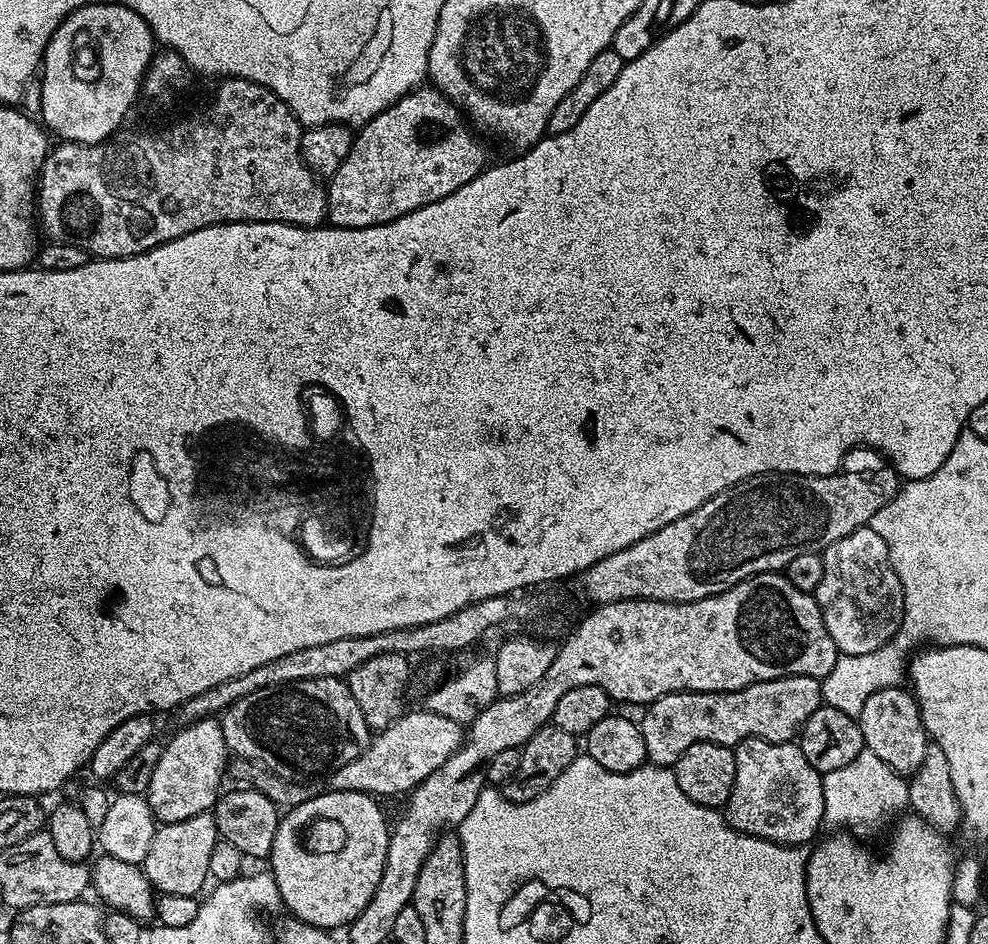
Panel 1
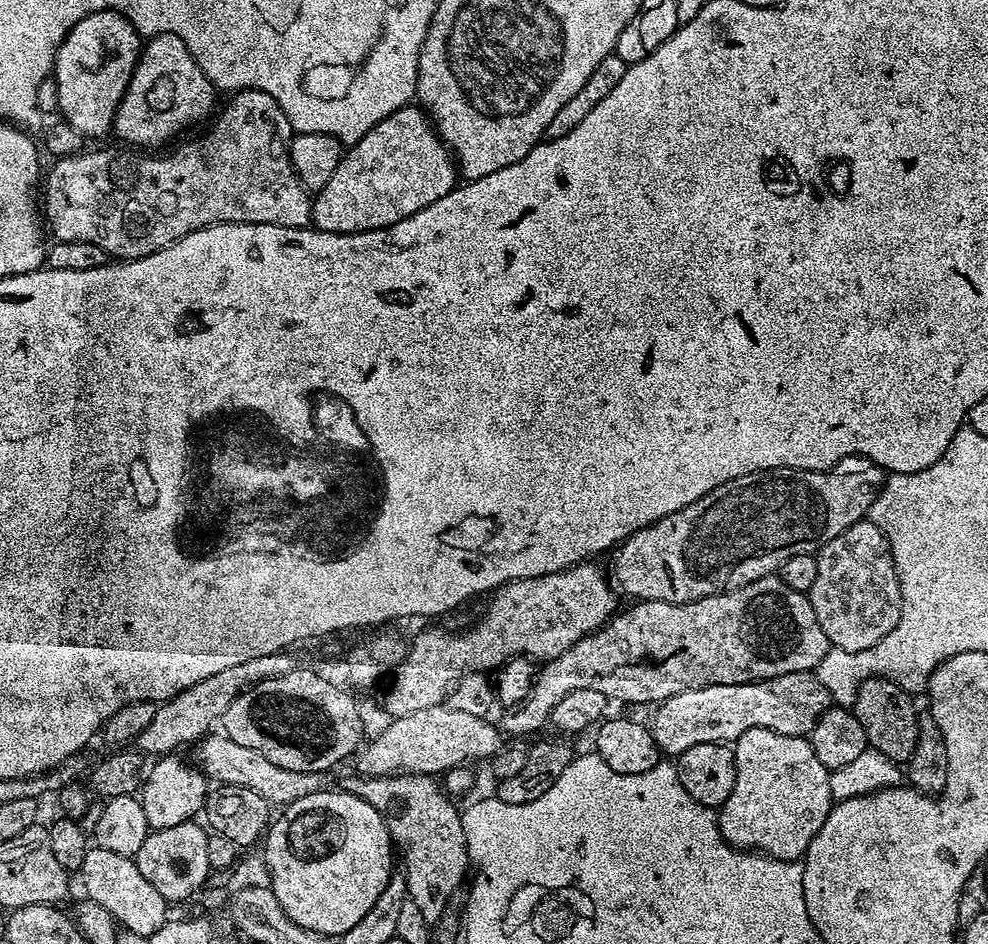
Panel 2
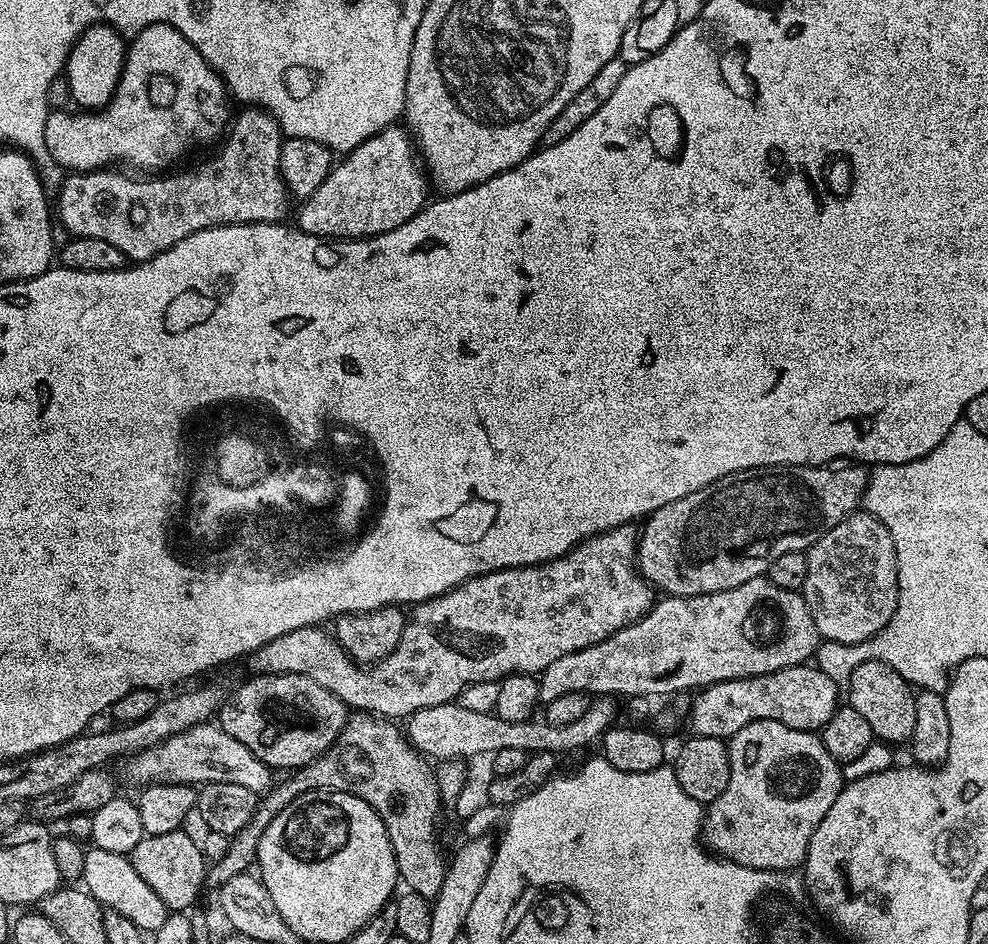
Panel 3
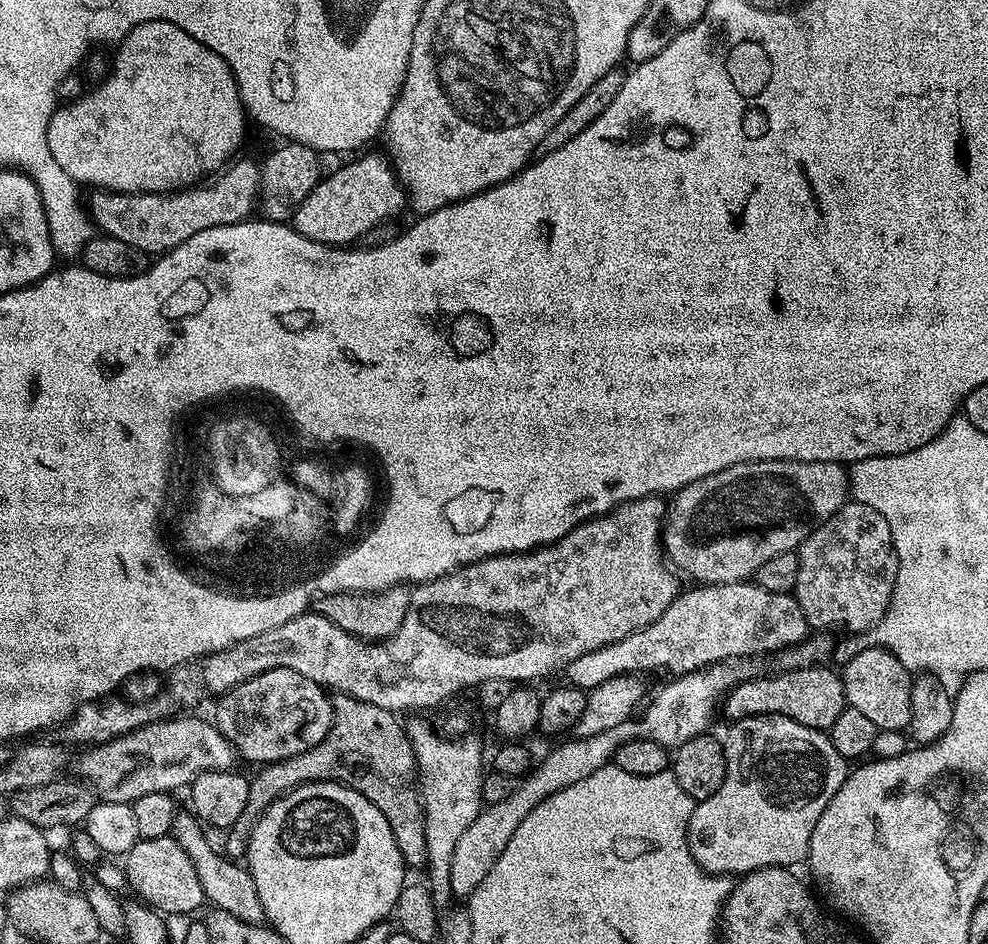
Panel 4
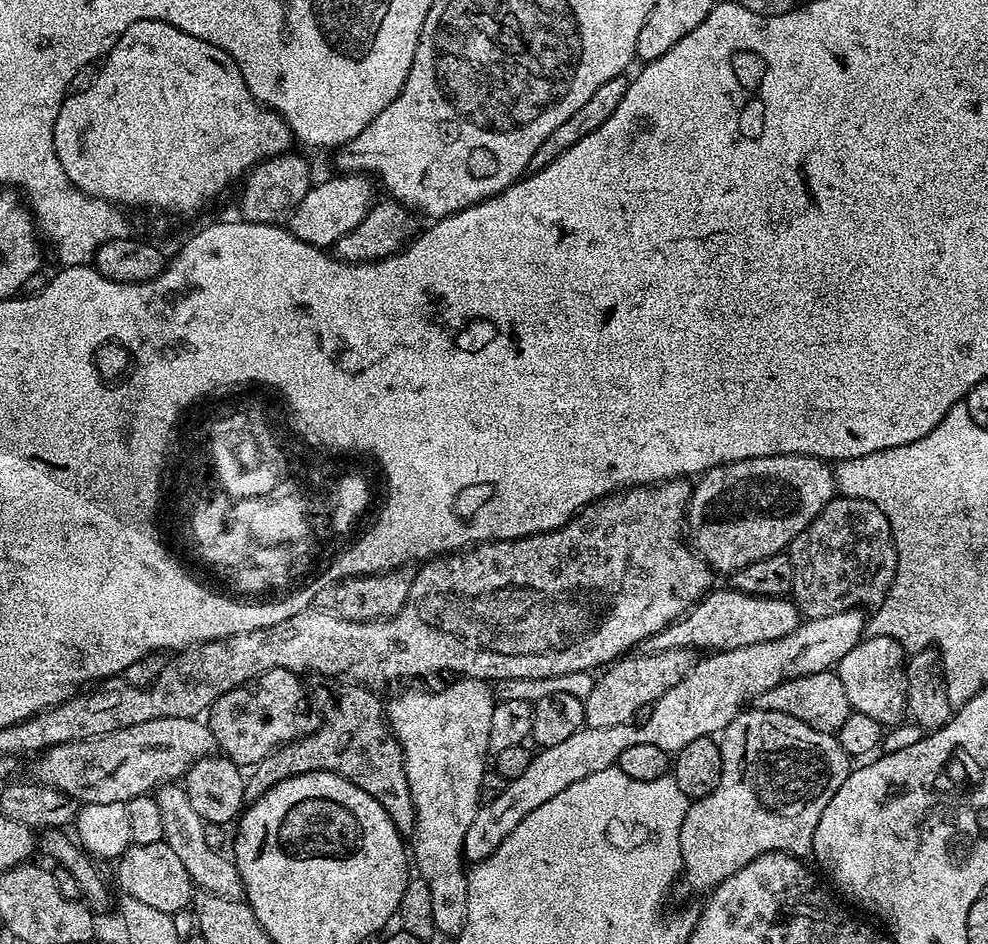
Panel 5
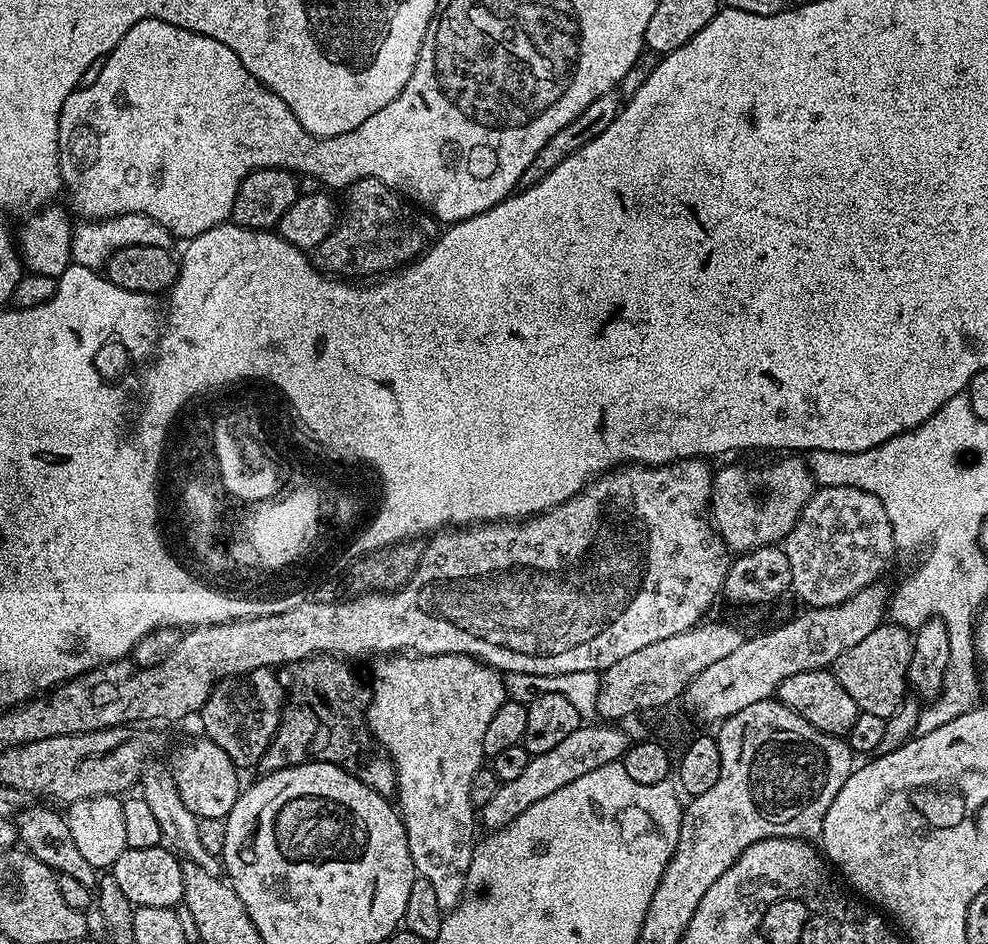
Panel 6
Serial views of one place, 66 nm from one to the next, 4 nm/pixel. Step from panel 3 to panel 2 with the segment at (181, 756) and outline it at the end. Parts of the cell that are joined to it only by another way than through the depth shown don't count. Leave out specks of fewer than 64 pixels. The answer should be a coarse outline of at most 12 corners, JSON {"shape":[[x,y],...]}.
{"shape":[[223,734],[195,745],[209,781],[270,806],[329,792],[332,772],[282,770]]}

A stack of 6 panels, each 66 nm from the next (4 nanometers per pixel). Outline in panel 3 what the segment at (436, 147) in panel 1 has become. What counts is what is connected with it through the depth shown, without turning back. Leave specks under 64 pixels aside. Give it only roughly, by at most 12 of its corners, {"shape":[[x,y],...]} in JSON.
{"shape":[[382,130],[299,205],[300,231],[362,240],[410,222],[430,184]]}

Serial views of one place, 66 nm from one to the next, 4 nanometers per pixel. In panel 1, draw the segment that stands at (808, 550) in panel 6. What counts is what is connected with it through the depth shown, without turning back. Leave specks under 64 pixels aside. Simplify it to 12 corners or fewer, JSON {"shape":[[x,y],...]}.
{"shape":[[871,526],[823,549],[814,595],[837,653],[889,644],[904,587]]}

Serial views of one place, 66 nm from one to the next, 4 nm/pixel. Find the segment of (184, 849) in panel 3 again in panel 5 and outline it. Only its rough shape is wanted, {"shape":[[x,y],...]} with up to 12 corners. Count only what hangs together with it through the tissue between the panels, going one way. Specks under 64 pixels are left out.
{"shape":[[163,840],[118,857],[121,893],[179,914],[194,885]]}

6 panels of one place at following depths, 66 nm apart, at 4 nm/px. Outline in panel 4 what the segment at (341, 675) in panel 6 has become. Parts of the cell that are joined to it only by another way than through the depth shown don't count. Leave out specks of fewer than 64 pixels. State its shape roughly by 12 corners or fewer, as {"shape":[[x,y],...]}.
{"shape":[[337,695],[322,743],[263,765],[223,855],[304,784],[358,790],[405,865],[427,865],[416,755],[397,713]]}

